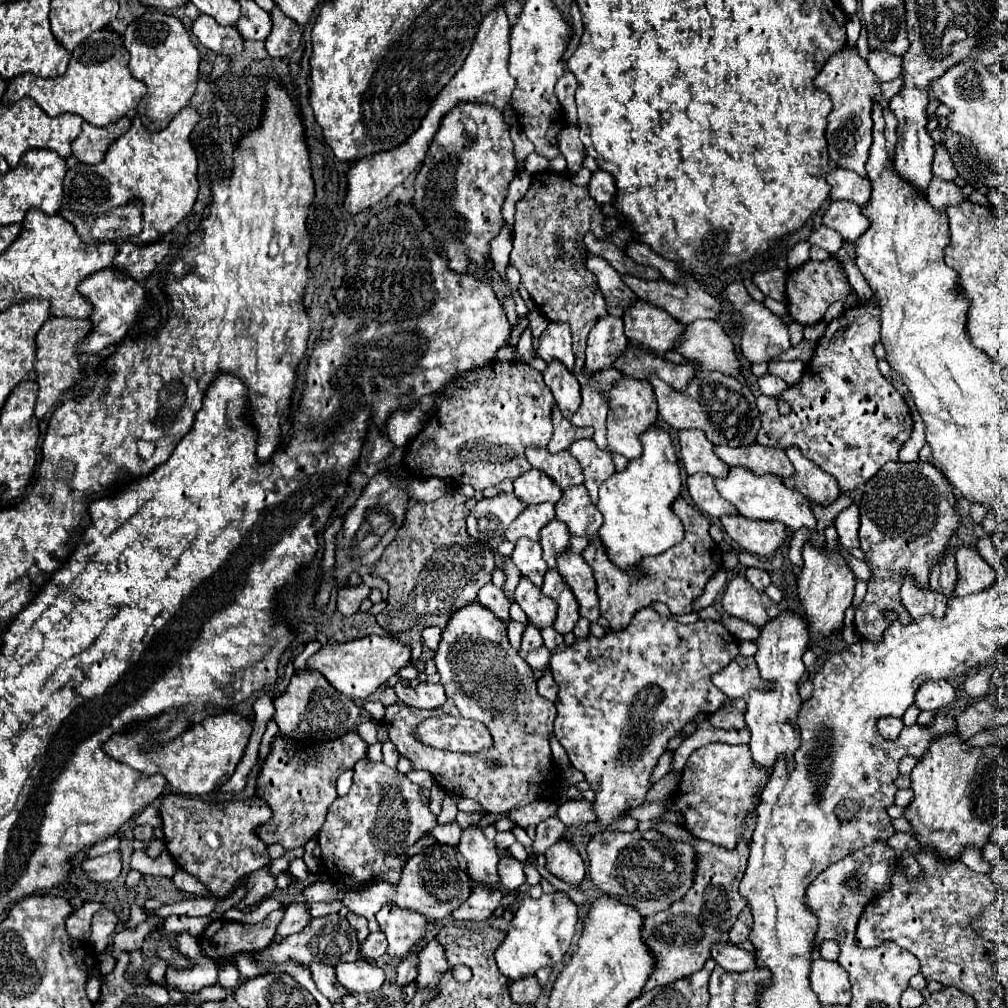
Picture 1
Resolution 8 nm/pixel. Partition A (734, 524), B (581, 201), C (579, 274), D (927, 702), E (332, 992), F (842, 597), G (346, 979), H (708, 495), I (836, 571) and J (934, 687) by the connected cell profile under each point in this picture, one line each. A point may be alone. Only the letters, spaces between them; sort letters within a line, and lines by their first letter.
A
B C
D J
E
F I
G
H

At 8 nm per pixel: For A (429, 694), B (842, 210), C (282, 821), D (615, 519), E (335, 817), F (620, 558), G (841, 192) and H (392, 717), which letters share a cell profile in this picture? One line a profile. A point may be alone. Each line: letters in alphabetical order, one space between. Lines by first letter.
A
B
C
D F
E
G
H

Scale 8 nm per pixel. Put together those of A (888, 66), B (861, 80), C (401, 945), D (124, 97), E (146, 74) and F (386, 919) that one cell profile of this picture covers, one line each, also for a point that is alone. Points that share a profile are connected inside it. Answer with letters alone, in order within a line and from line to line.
A
B
C F
D
E

